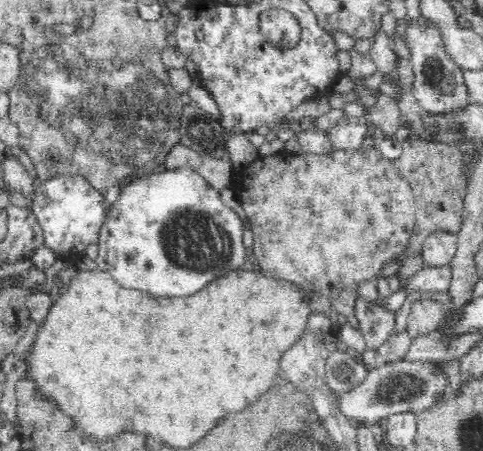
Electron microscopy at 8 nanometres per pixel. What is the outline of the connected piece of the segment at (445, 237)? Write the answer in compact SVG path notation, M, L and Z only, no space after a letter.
M433 232L425 238L421 251L425 266L448 265L457 251L457 236L448 232Z

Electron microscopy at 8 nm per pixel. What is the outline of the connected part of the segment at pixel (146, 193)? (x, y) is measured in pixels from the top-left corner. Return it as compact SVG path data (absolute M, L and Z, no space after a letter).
M186 168L150 173L129 178L130 184L121 190L118 199L108 204L104 222L98 234L97 268L110 273L114 280L128 289L149 291L156 296L190 296L204 288L214 278L242 268L245 262L244 225L240 216L222 204L216 192L196 171Z

